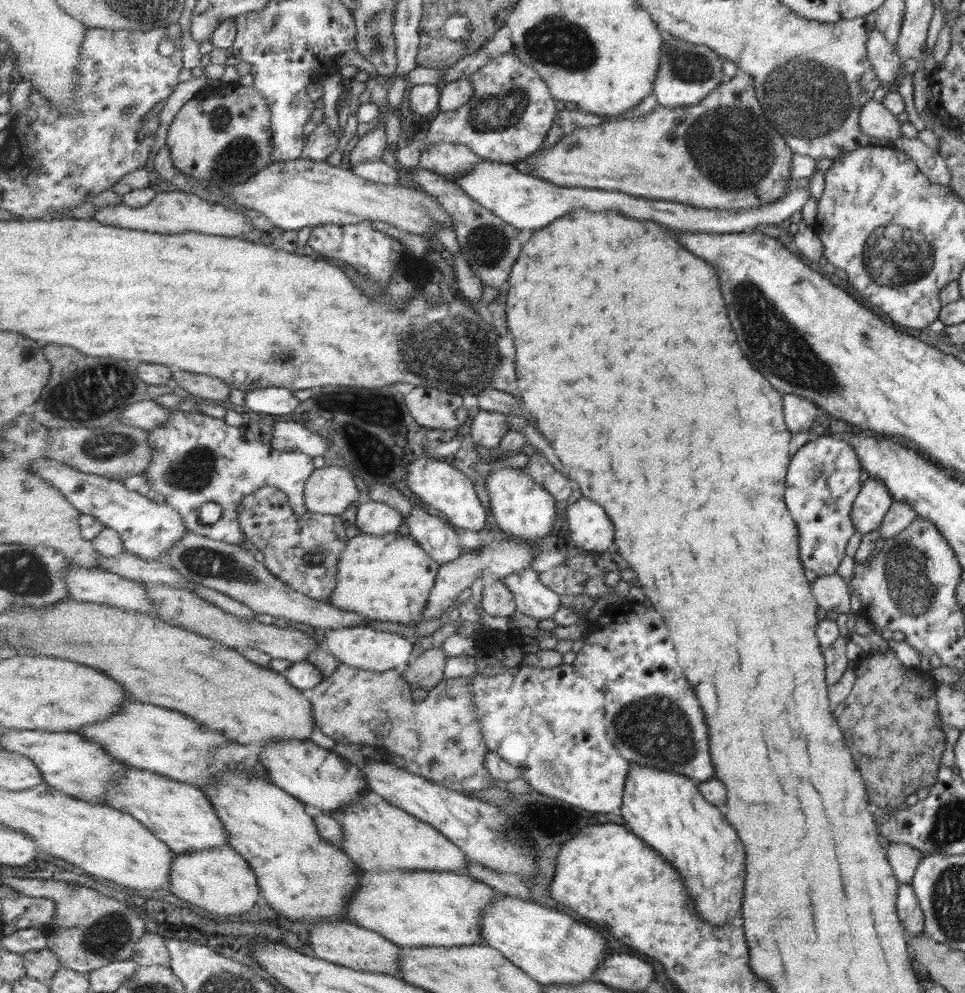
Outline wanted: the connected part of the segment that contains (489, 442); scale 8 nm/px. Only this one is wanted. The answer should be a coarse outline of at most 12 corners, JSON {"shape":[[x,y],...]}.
{"shape":[[480,409],[471,422],[476,447],[498,450],[511,430],[505,413]]}

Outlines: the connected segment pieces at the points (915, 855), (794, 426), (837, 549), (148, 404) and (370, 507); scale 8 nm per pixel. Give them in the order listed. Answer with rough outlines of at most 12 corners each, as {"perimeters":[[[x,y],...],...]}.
{"perimeters":[[[906,844],[884,848],[895,880],[909,884],[923,854]],[[783,393],[784,425],[792,434],[806,432],[816,406]],[[811,436],[790,458],[783,504],[799,562],[836,572],[855,532],[850,445]],[[153,399],[127,407],[119,421],[152,429],[165,424],[172,408]],[[364,499],[355,524],[361,533],[397,533],[406,518],[394,506]]]}

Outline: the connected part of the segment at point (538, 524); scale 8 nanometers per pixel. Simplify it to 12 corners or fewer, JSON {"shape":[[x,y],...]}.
{"shape":[[525,467],[491,471],[486,489],[498,528],[541,542],[557,500]]}

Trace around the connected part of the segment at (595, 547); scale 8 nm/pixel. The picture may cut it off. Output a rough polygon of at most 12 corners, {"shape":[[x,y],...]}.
{"shape":[[581,497],[567,510],[577,547],[615,549],[615,527],[601,506]]}

